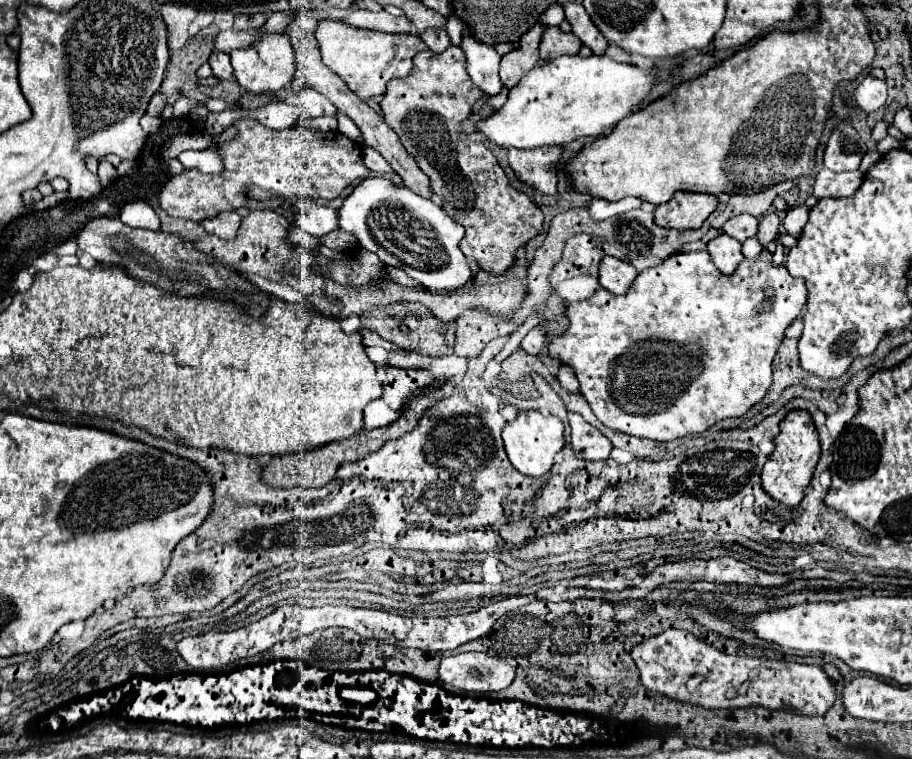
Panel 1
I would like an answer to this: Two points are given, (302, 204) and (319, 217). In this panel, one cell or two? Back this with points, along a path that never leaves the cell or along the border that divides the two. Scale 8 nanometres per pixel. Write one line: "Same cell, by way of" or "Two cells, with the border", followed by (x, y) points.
Same cell, by way of (312, 211)

